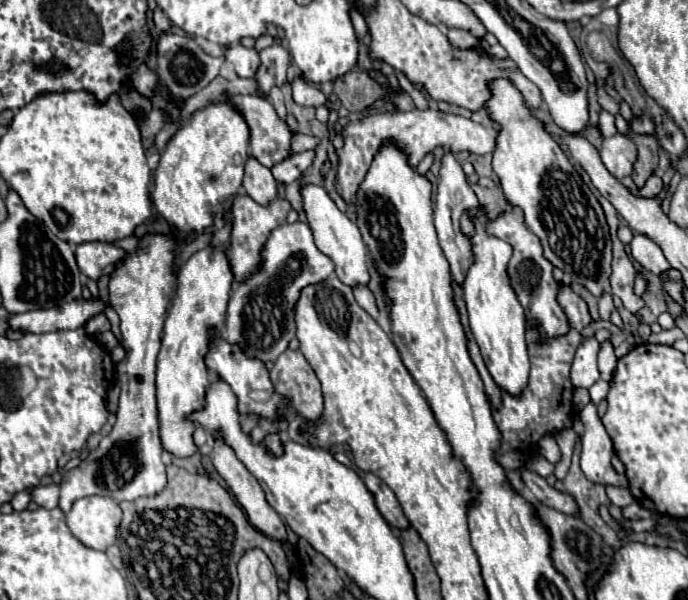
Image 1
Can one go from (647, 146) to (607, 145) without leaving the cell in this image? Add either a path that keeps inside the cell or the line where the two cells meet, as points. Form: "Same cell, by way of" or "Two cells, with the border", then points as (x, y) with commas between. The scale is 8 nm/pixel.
Two cells, with the border (631, 176), (632, 172), (634, 171), (634, 166), (636, 165), (638, 159), (638, 147), (634, 136)

